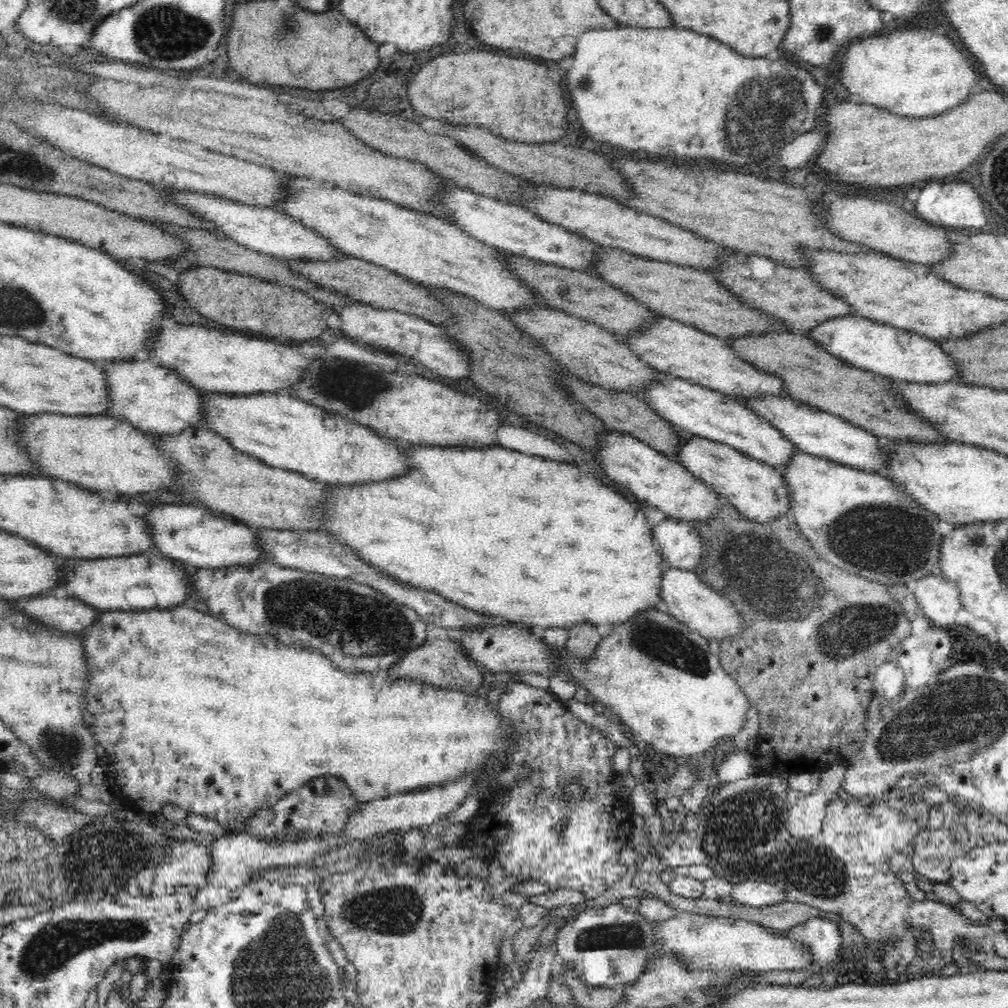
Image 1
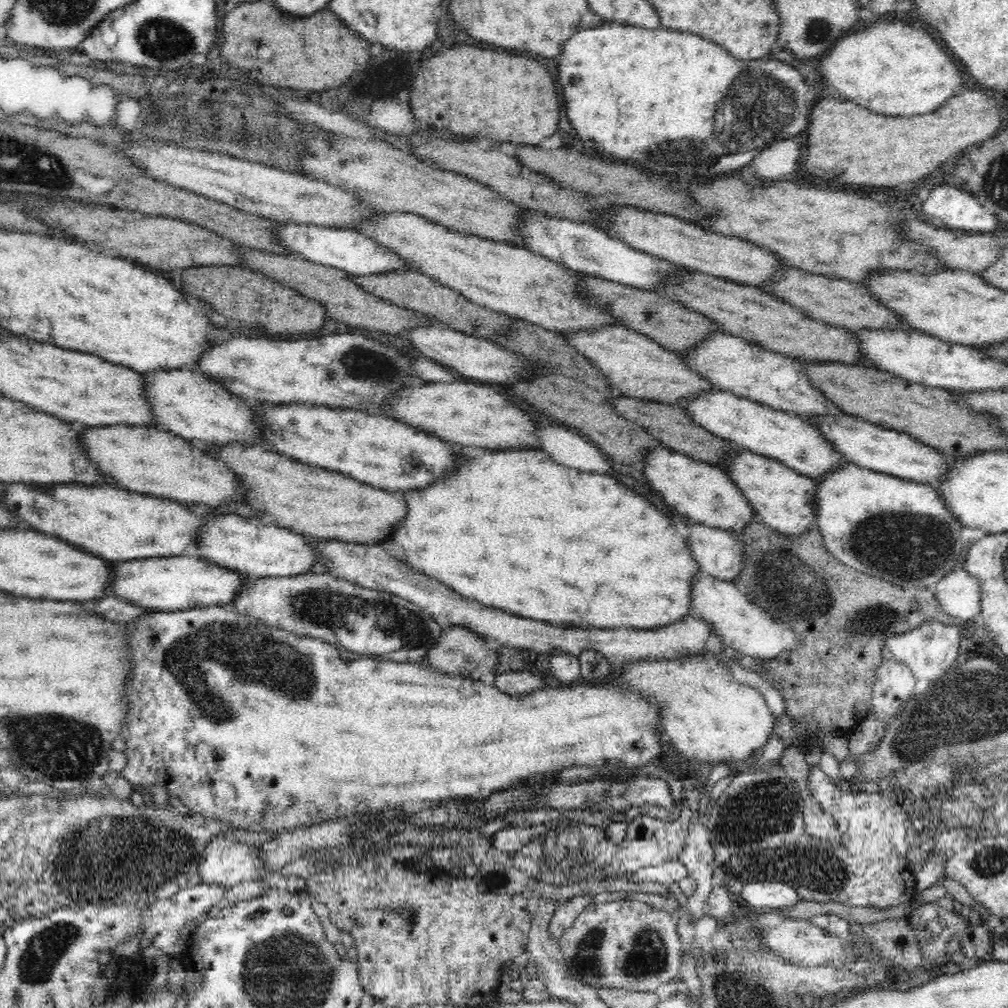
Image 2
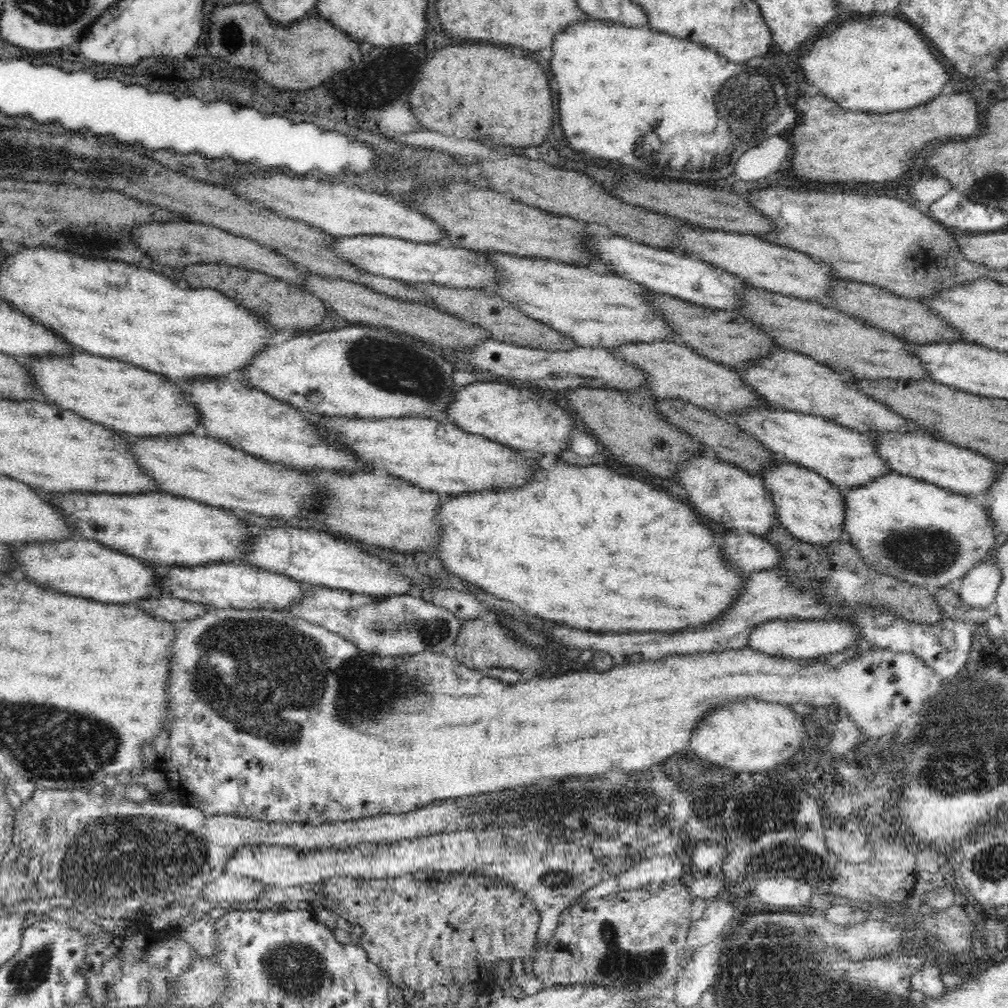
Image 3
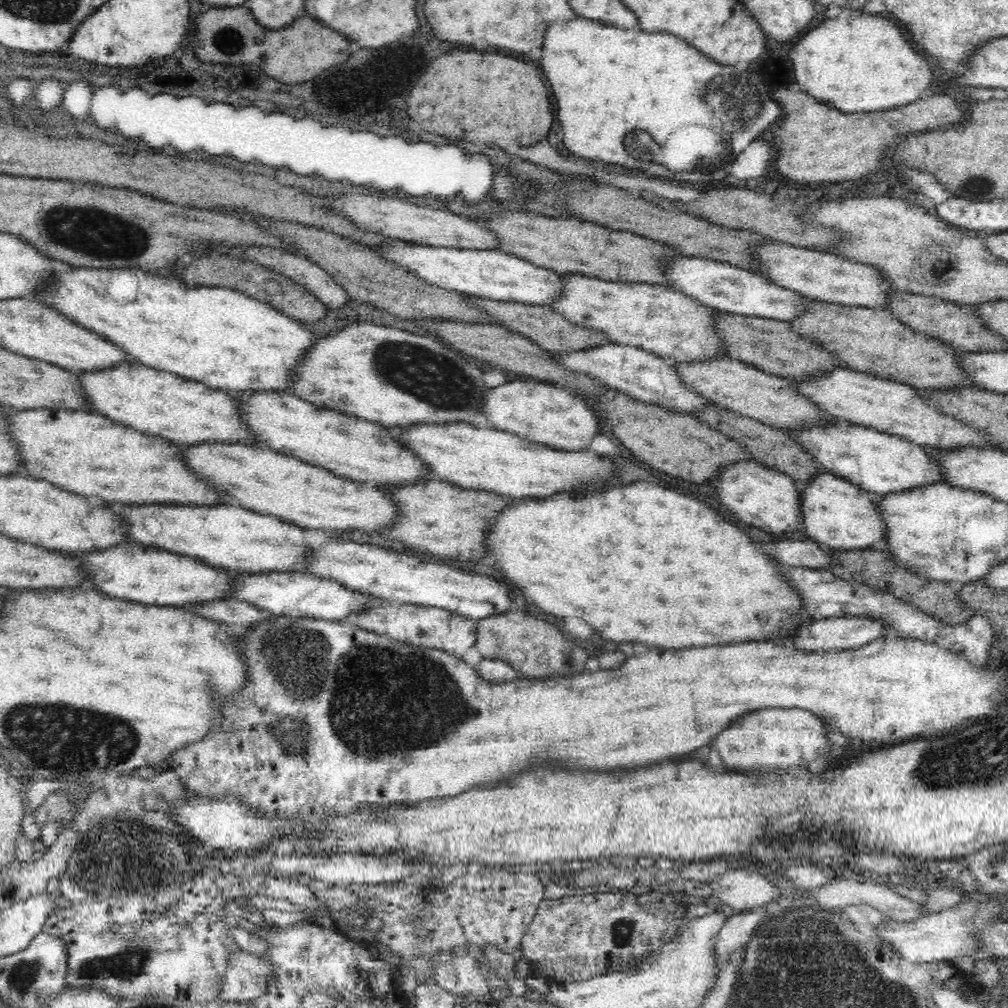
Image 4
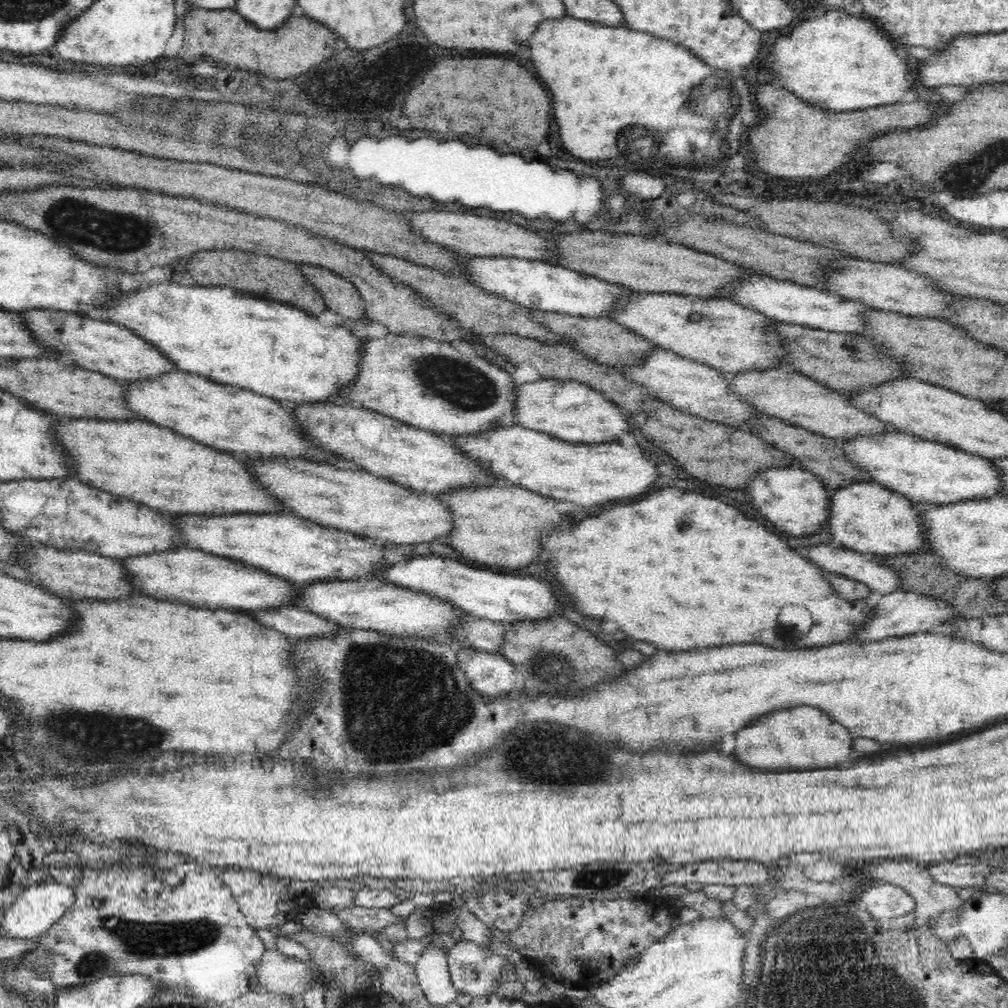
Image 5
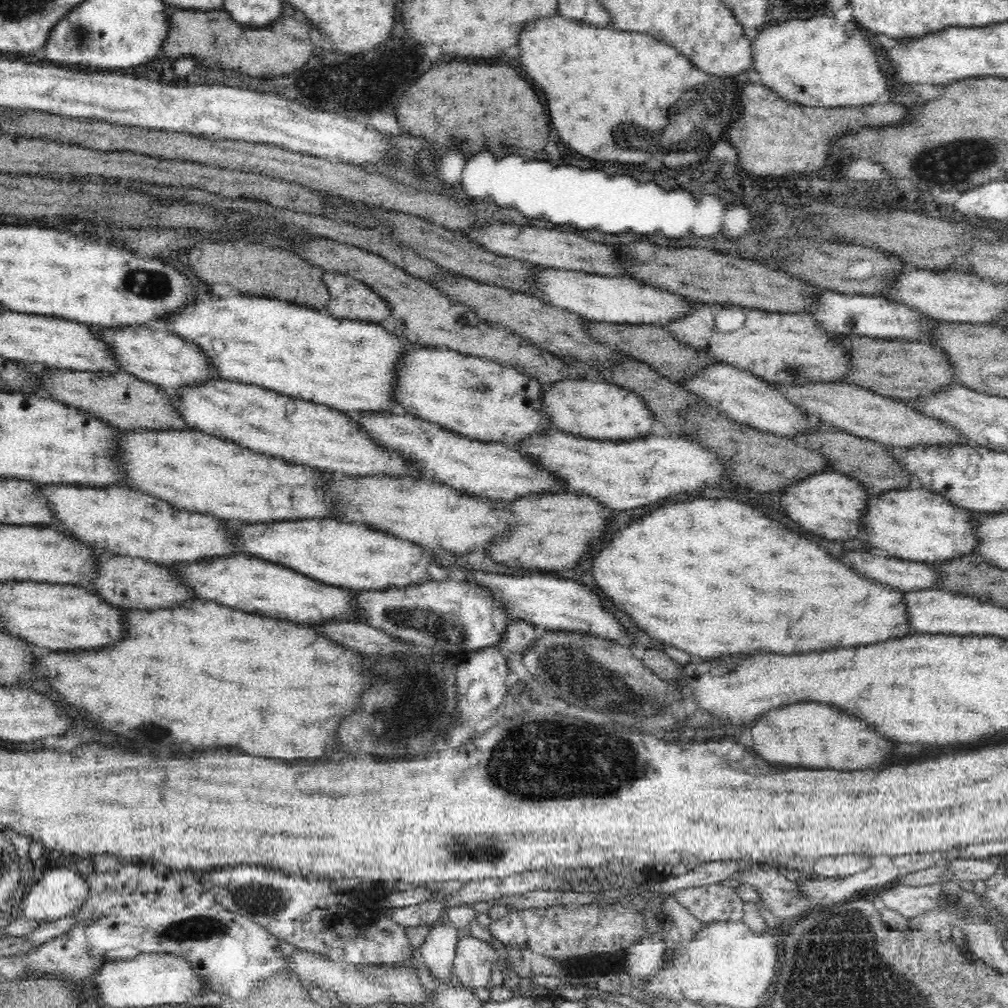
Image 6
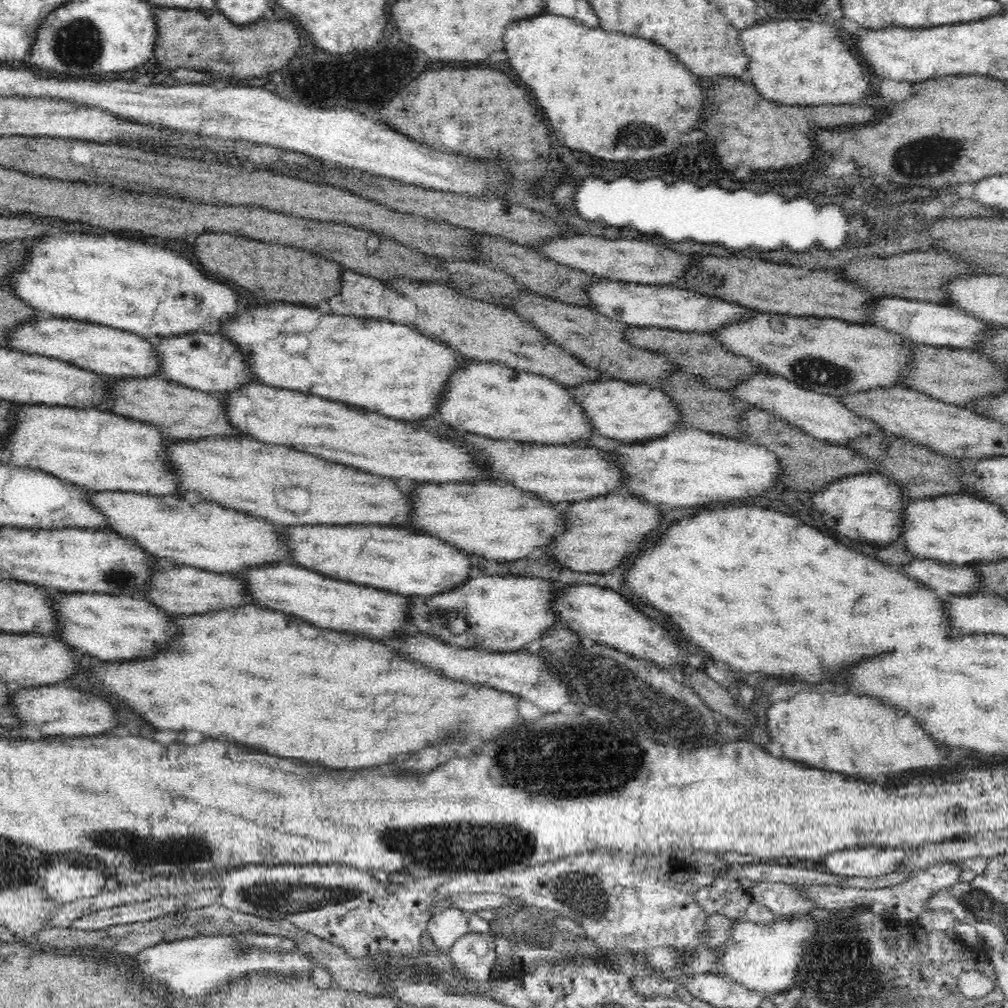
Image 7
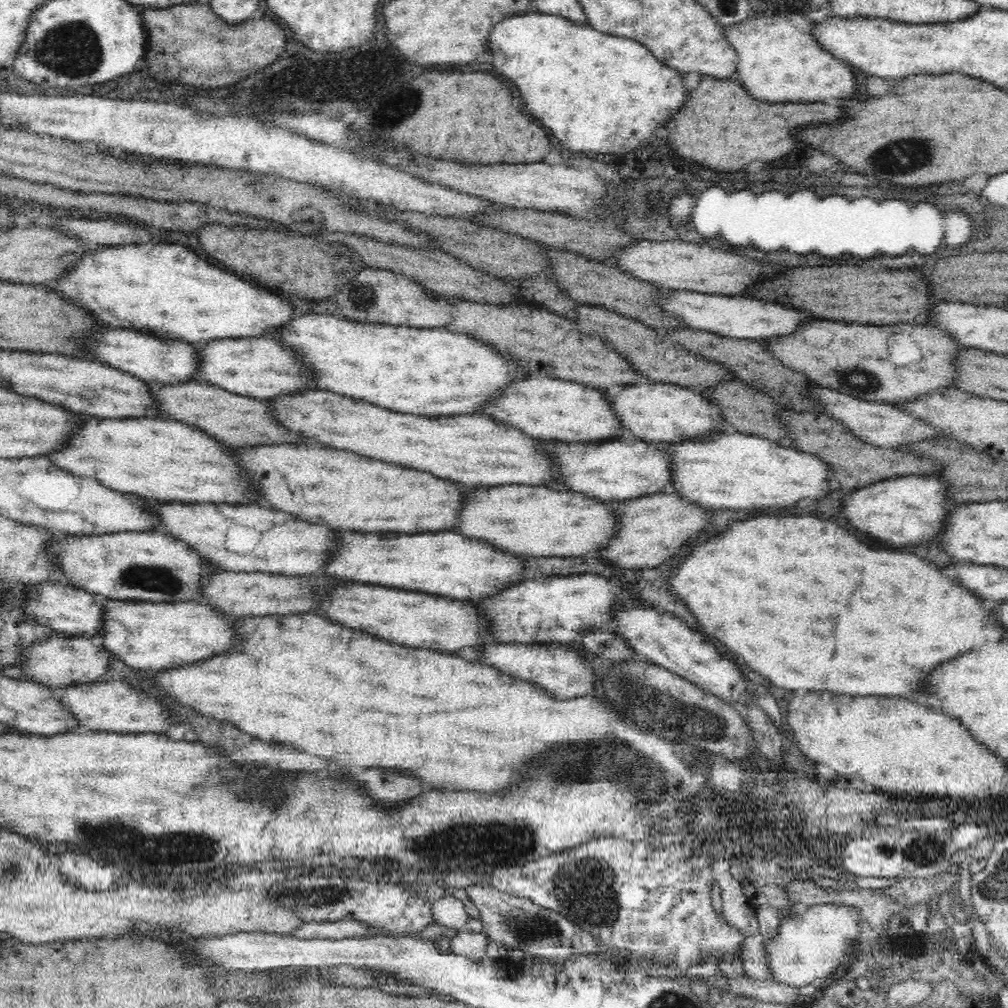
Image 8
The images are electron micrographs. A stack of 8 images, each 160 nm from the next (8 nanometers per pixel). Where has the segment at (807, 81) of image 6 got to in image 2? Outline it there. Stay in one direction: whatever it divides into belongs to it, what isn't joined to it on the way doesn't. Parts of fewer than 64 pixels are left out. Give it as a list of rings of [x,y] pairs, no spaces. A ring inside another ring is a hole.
[[[876,22],[860,32],[844,36],[842,40],[835,42],[832,50],[820,60],[818,72],[828,86],[840,90],[844,100],[870,108],[878,114],[926,114],[938,108],[938,104],[944,104],[954,94],[960,82],[954,62],[926,30],[916,30],[898,22]]]

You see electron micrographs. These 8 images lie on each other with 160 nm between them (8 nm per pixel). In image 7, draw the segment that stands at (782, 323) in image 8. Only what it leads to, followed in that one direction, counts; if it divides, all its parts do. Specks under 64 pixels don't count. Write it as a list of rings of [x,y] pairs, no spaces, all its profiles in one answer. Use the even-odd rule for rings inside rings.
[[[604,279],[600,284],[592,284],[588,288],[592,297],[592,308],[610,319],[628,323],[630,326],[657,326],[679,331],[696,331],[707,335],[716,334],[724,326],[750,322],[756,314],[764,313],[746,305],[725,301],[722,297],[714,297],[699,293],[682,285],[671,286],[658,284],[638,284]]]

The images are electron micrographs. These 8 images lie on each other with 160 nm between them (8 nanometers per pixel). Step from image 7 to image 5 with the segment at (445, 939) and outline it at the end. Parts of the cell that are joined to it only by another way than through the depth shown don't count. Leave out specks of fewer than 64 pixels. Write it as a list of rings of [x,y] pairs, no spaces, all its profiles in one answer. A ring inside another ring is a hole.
[[[426,947],[415,963],[415,969],[420,988],[428,1000],[436,1005],[453,1007],[458,992],[450,976],[447,950],[445,947]]]

